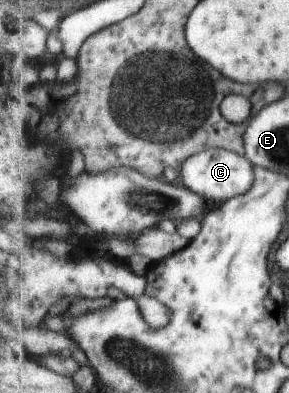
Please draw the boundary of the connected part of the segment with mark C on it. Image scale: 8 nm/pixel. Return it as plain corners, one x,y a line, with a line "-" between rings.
208,149
183,163
183,171
178,180
210,202
224,204
226,201
236,200
241,195
247,195
253,189
256,184
256,166
246,154
228,149

